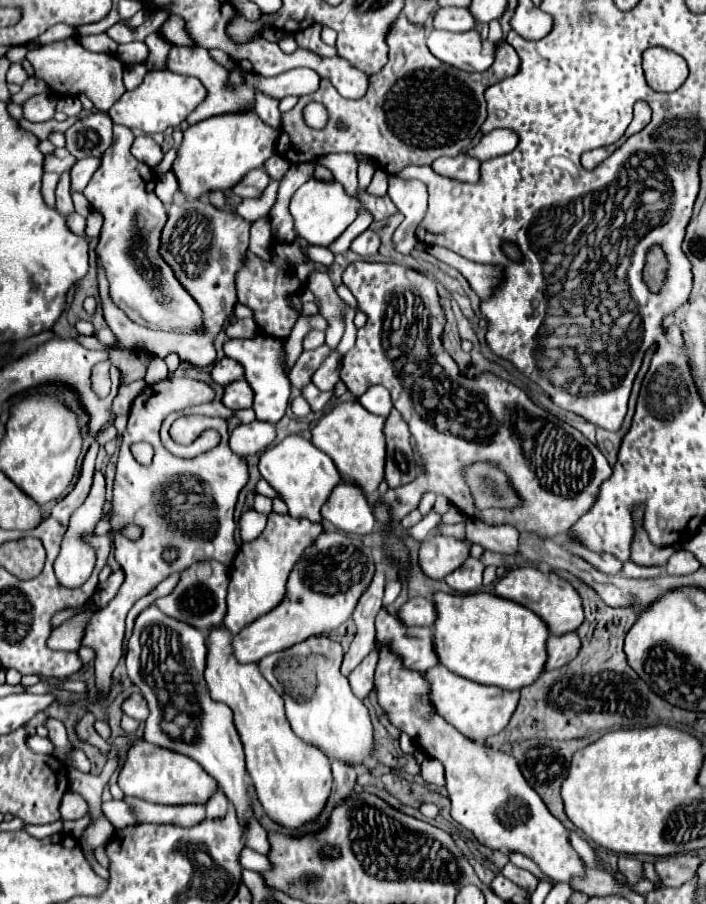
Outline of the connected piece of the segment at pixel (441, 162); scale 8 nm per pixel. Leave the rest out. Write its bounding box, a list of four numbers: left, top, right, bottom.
[431,153,479,183]

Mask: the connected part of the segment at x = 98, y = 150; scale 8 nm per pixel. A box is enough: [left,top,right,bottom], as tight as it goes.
[67,113,113,157]

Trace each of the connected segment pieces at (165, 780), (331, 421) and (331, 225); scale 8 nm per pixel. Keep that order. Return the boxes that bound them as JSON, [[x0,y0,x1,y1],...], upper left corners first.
[[119,741,217,805],[313,399,385,495],[289,179,397,247]]

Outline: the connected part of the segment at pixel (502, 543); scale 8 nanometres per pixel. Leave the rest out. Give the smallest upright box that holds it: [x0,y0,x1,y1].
[467,519,519,555]

